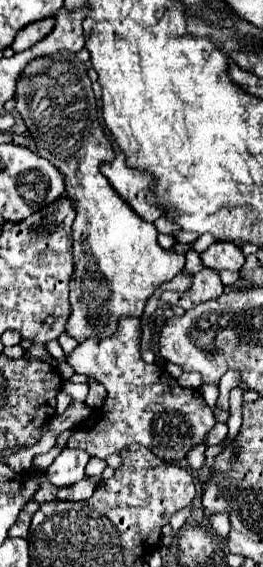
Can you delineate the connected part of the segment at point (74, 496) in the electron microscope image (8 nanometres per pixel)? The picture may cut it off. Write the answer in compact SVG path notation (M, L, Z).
M84 478L78 484L72 484L70 488L60 488L58 500L88 500L94 490L96 490L96 484Z

